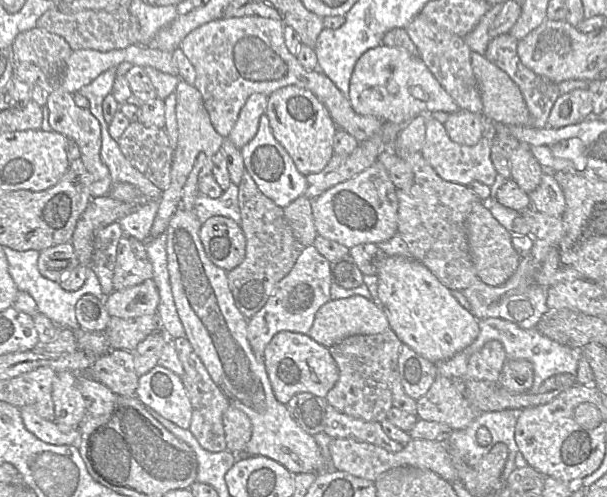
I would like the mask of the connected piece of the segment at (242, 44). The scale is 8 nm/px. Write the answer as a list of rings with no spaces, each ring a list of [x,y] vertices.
[[[243,16],[237,18],[219,18],[199,26],[191,31],[180,43],[179,48],[186,55],[196,72],[193,86],[202,95],[210,121],[215,131],[227,138],[237,121],[239,112],[246,100],[254,93],[269,97],[274,91],[285,86],[294,85],[309,90],[327,108],[339,129],[354,136],[358,142],[368,140],[379,133],[382,121],[374,116],[361,115],[354,111],[349,99],[319,69],[307,70],[289,52],[283,35],[284,25],[275,19],[260,16]]]

